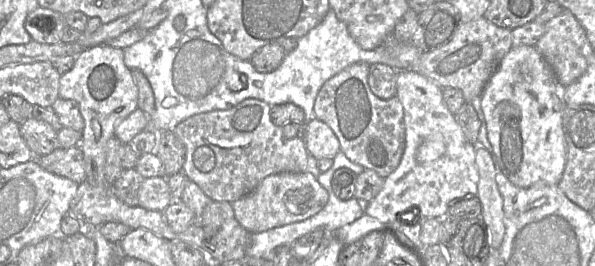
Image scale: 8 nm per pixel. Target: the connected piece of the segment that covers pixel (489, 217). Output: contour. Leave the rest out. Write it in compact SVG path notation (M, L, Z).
M479 142L475 144L476 165L479 173L478 192L482 203L481 217L491 230L492 249L497 250L505 235L503 197L496 182L496 169L491 154Z

